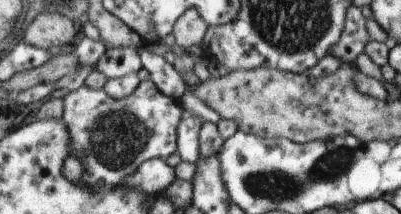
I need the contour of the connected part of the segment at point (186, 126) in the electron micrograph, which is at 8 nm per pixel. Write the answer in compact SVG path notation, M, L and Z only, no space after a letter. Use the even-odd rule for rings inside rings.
M182 110L181 122L177 126L177 154L183 162L194 163L198 159L198 138L203 123L195 114Z

